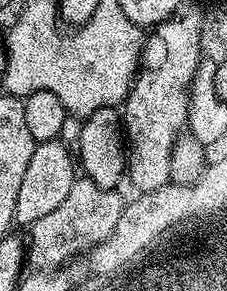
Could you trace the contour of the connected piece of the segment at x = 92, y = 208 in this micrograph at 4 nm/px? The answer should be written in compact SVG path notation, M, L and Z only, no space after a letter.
M85 176L76 177L69 196L53 212L46 214L29 227L29 262L35 268L59 268L64 264L86 255L88 250L101 244L117 228L125 198L118 189L103 190Z

